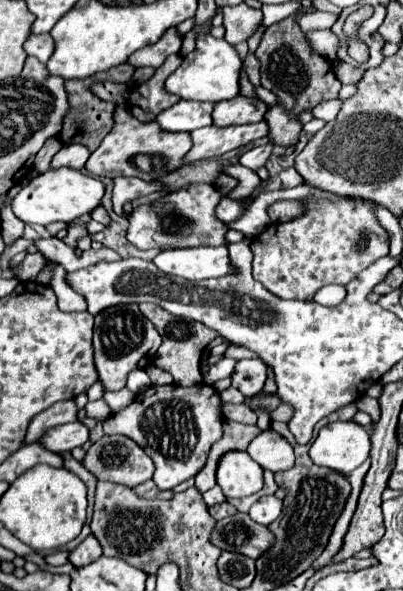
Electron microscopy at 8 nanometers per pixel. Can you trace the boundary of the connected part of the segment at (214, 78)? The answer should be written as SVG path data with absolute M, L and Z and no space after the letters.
M203 34L196 39L196 47L191 54L183 58L183 64L167 78L165 90L183 98L183 100L197 100L197 102L221 102L231 100L239 94L239 70L243 62L239 60L235 48L225 42L217 40L211 34Z

